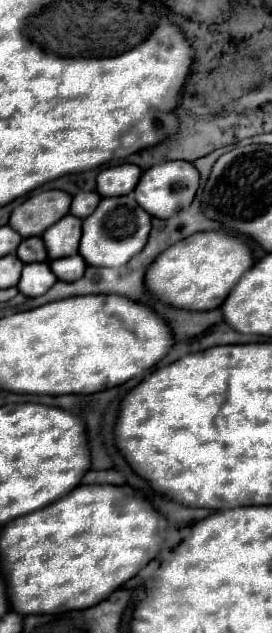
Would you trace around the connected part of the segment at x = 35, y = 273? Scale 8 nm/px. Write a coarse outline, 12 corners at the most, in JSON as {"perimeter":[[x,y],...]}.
{"perimeter":[[47,262],[25,264],[23,296],[43,296],[57,282]]}

